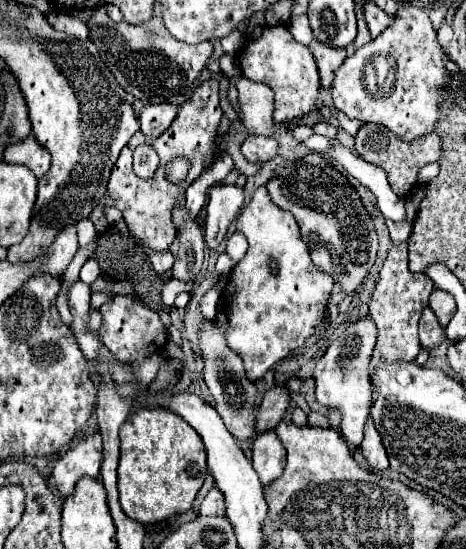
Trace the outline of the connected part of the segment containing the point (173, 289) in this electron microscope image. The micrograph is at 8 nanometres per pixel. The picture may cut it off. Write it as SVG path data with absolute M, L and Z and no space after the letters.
M170 280L164 290L162 290L162 300L166 306L172 306L174 304L174 298L180 294L180 292L190 292L194 286L194 282L182 282L182 280Z

